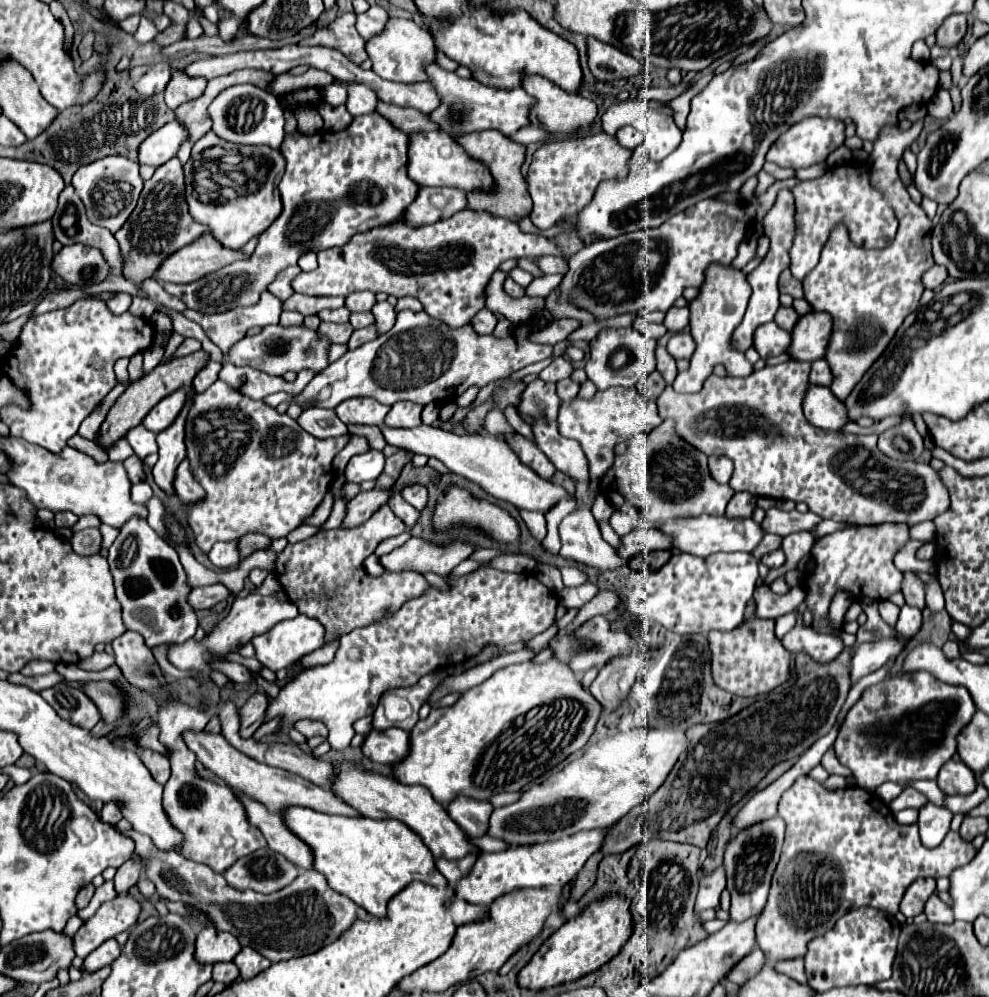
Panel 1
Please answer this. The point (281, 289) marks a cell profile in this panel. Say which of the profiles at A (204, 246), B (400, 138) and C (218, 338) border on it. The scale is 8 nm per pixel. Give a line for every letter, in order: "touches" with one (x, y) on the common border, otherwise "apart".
A: apart
B: touches (278, 274)
C: touches (275, 295)

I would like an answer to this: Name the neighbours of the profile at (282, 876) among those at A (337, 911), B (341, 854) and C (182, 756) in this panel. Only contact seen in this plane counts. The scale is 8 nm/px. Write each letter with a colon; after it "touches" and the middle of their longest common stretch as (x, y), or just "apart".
A: touches (256, 891)
B: apart
C: touches (243, 856)

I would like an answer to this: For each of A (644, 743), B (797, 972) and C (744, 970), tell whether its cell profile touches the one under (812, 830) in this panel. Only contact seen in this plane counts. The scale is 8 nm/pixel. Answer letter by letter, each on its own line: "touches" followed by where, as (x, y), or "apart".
A: apart
B: touches (788, 957)
C: touches (764, 953)

